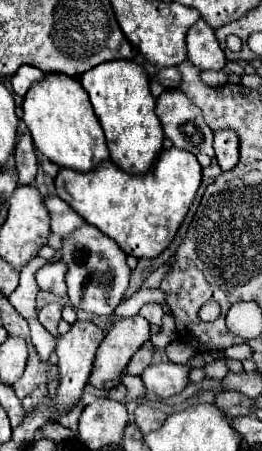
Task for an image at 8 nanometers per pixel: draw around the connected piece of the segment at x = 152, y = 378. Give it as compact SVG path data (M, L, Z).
M197 353L185 365L171 363L171 361L157 363L157 365L149 365L143 371L141 379L143 379L147 391L157 393L159 397L167 399L167 397L173 397L173 395L181 393L187 387L187 383L189 383L189 371L191 369L197 369L197 367L203 367L203 365L205 365L205 361Z

